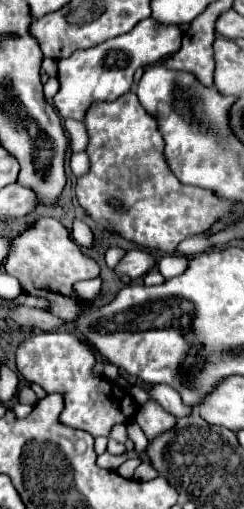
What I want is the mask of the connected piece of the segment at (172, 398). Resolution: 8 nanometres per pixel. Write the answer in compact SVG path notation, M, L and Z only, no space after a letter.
M165 384L153 386L153 388L149 390L149 396L151 396L153 400L157 400L167 412L171 412L171 414L177 416L177 418L183 418L183 416L187 416L187 414L193 412L191 406L187 406L185 402L181 402L179 392L173 390L171 386L165 386Z

